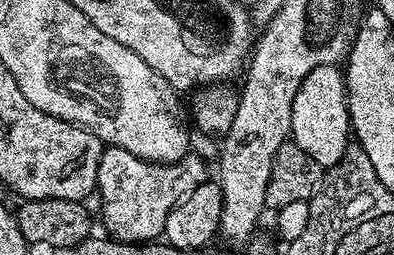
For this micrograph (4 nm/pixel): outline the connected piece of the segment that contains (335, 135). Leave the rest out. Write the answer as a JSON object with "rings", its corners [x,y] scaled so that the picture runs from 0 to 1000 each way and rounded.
{"rings":[[[853,255],[807,259],[774,302],[754,376],[744,388],[736,463],[741,557],[772,584],[805,631],[810,655],[832,659],[865,624],[891,553],[888,451],[881,439],[878,314]]]}

